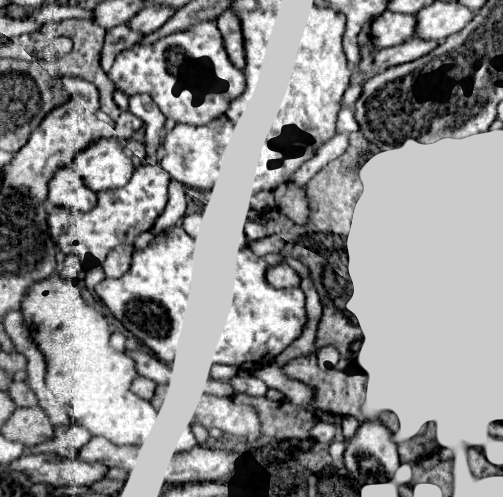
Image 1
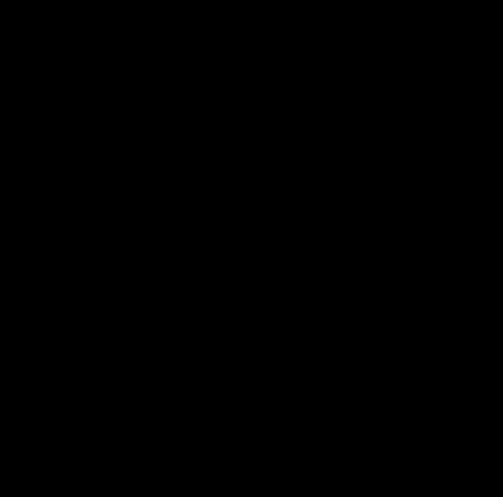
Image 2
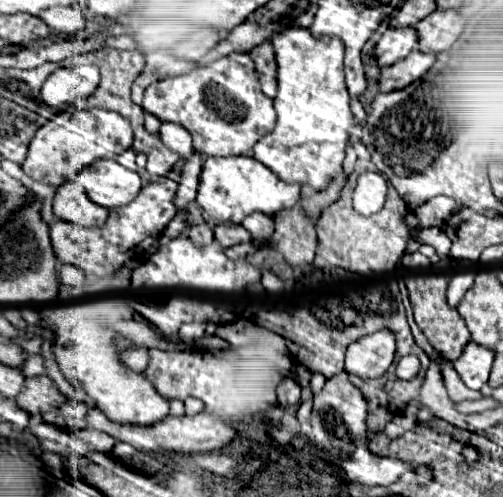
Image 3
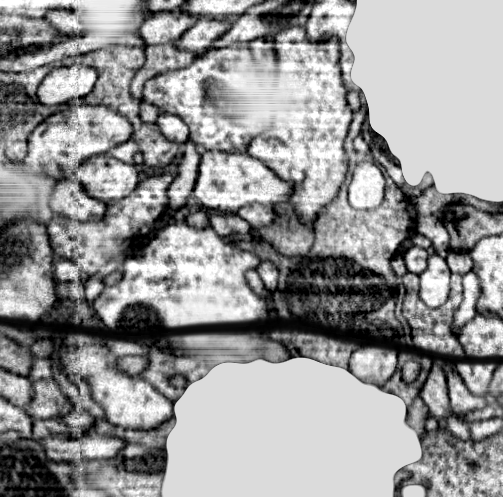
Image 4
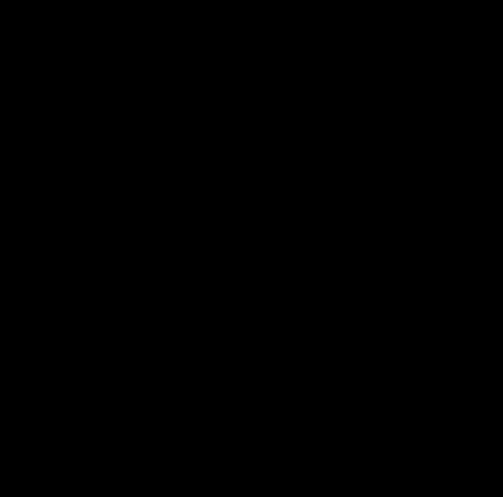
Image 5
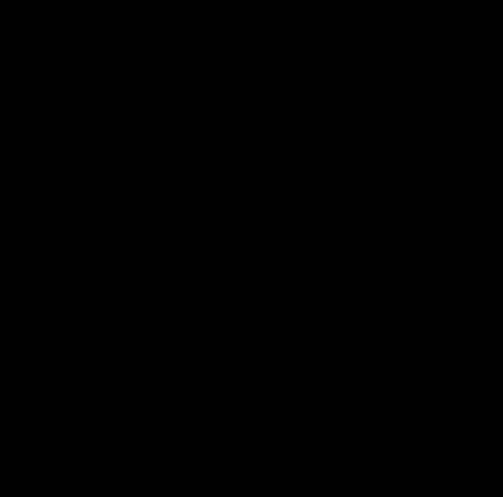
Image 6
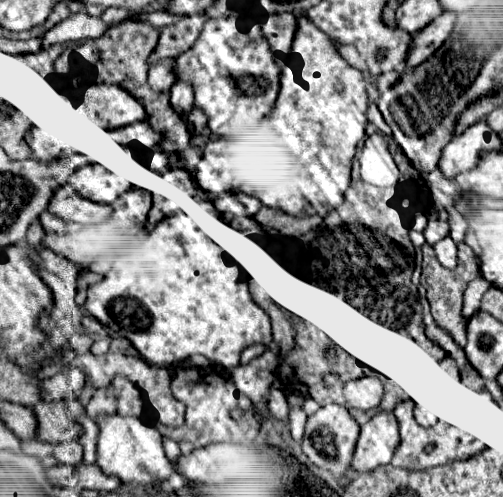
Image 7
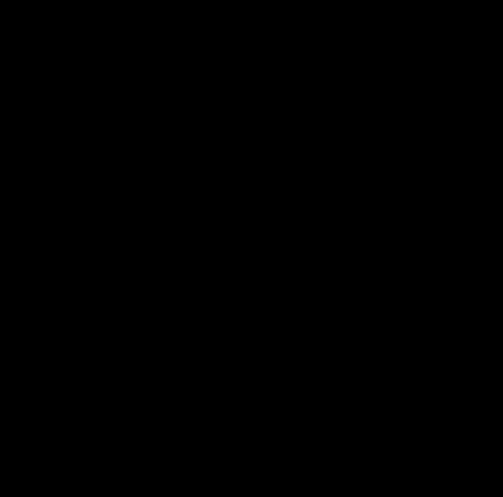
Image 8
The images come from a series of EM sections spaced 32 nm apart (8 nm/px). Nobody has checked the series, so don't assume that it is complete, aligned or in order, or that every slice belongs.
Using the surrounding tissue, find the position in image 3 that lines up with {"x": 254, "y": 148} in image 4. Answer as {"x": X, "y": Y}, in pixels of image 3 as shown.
{"x": 257, "y": 154}

